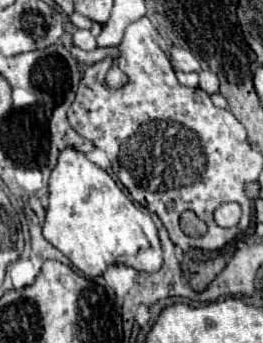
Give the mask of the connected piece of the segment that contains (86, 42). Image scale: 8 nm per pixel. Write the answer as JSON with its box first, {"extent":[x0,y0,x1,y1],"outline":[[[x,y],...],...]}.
{"extent":[73,30,97,50],"outline":[[[75,30],[73,44],[83,48],[83,50],[95,50],[97,48],[97,40],[95,40],[95,36],[89,30]]]}

